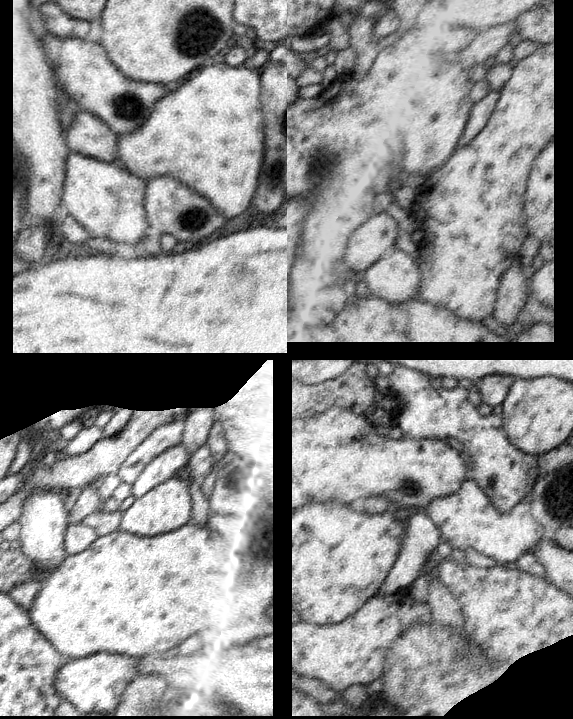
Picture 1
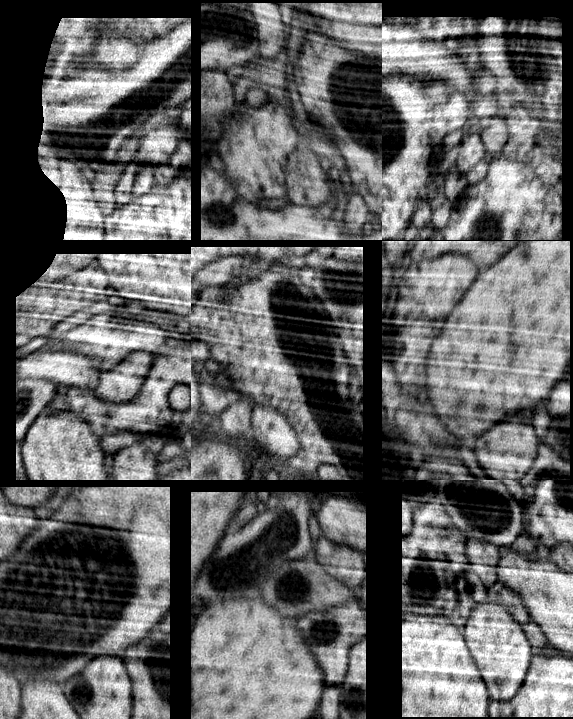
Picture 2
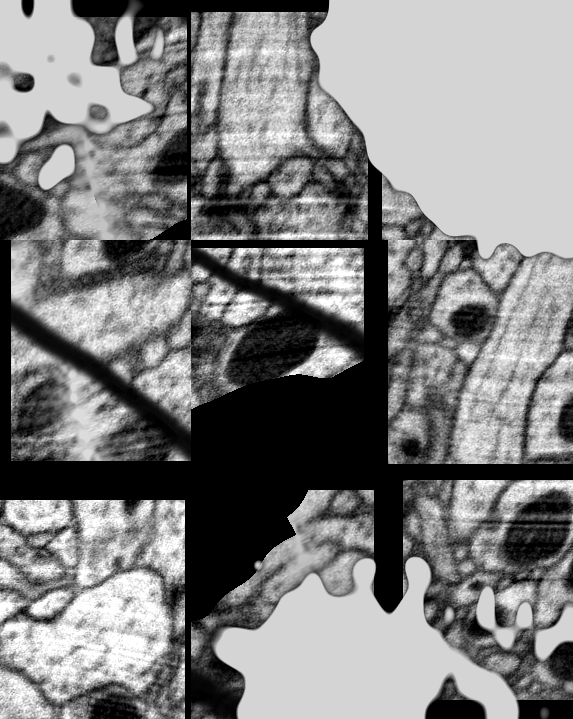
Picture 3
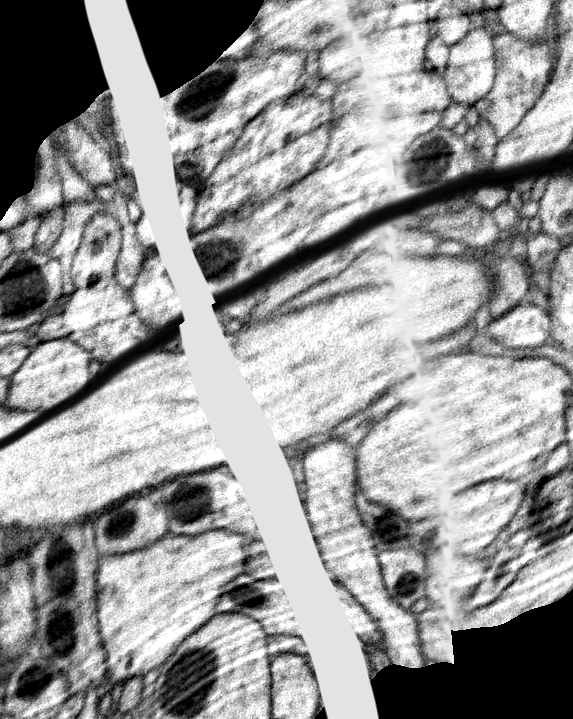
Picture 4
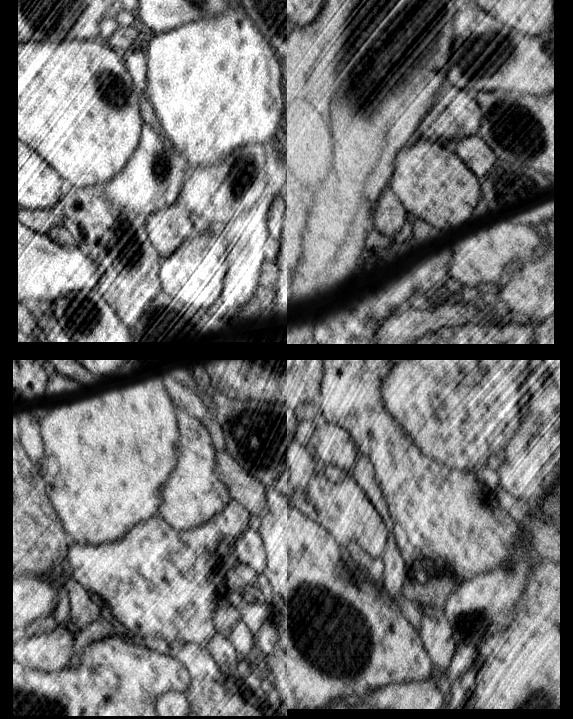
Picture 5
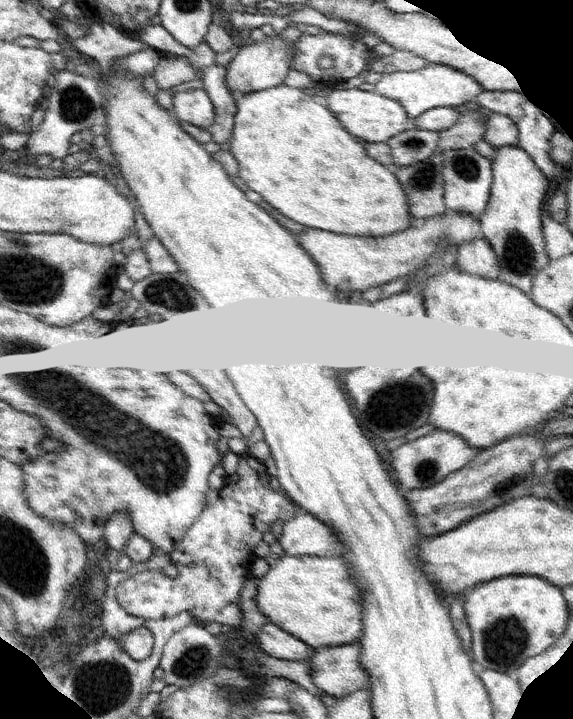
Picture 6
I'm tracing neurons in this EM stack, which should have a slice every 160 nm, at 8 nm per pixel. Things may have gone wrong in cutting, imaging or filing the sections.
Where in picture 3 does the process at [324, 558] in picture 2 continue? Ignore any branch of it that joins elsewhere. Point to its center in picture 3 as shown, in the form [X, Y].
[47, 606]

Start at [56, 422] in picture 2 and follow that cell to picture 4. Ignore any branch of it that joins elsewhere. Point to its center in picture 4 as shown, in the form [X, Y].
[53, 377]

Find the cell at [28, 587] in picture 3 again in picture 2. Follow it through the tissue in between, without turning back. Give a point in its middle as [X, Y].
[330, 632]

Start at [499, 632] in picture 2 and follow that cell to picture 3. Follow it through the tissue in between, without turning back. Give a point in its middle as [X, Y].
[38, 504]

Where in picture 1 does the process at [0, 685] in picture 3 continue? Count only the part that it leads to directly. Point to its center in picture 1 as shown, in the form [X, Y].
[118, 594]

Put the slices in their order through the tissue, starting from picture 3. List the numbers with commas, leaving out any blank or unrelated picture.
3, 6, 4, 1, 5, 2

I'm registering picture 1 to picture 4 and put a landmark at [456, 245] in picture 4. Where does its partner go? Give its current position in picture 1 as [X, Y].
[399, 47]

